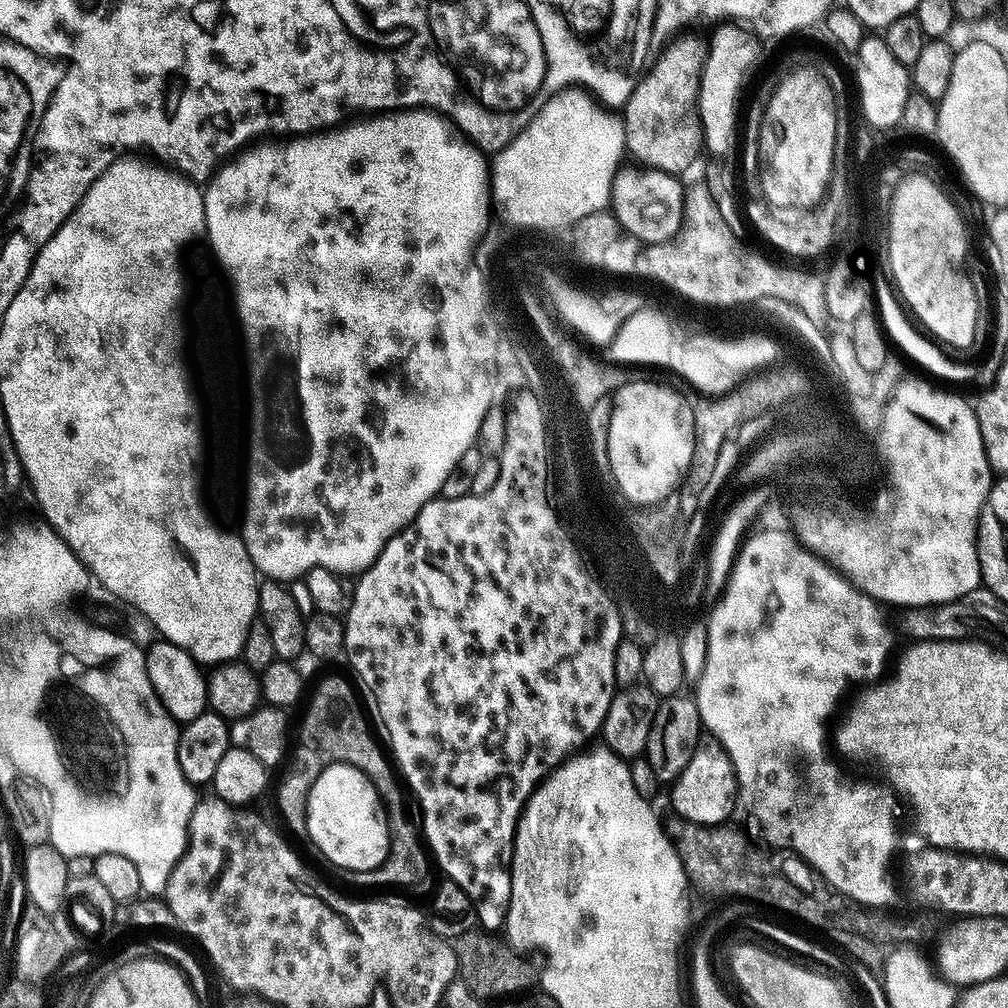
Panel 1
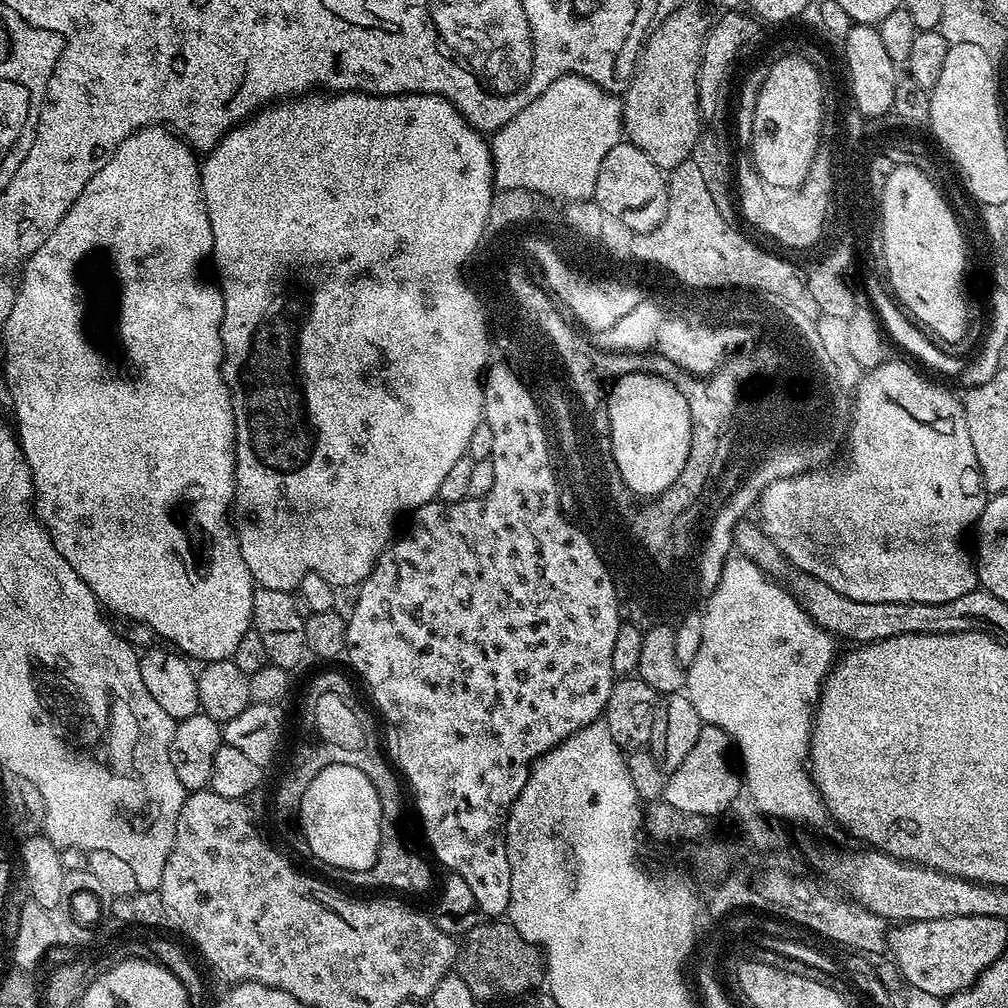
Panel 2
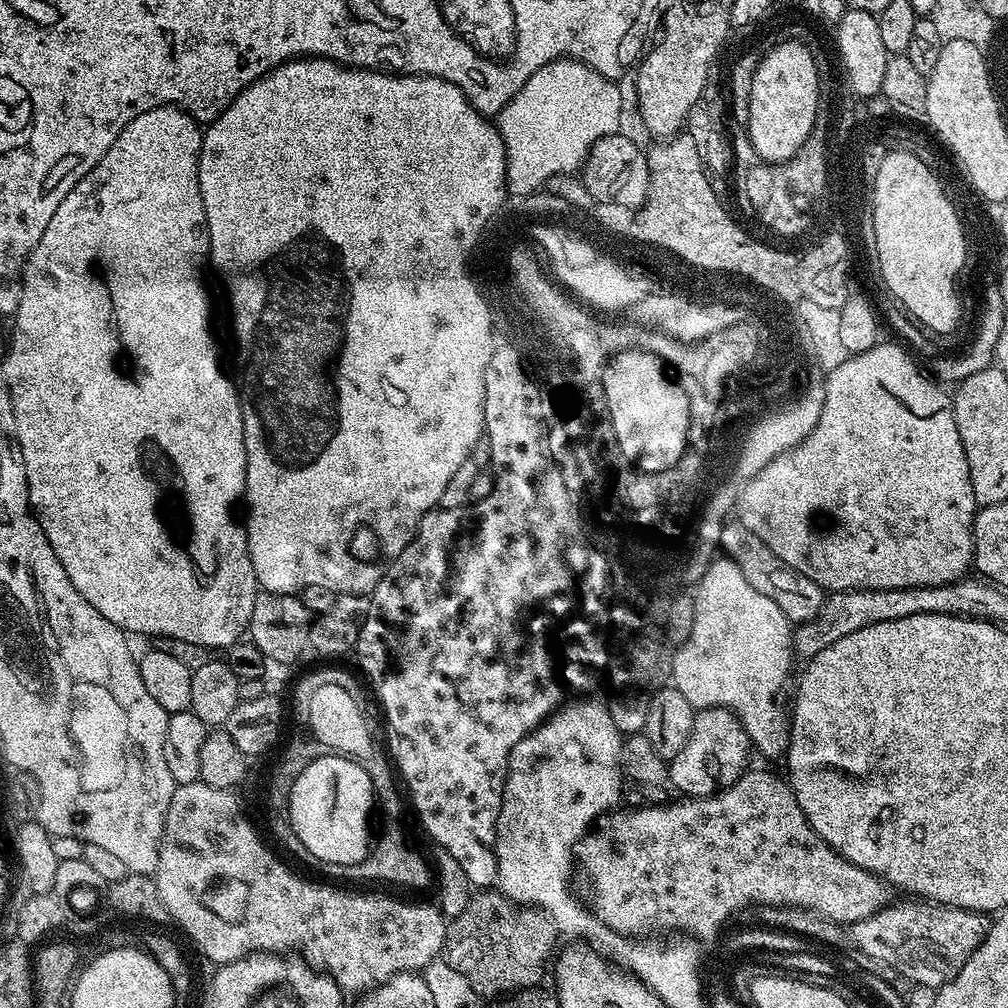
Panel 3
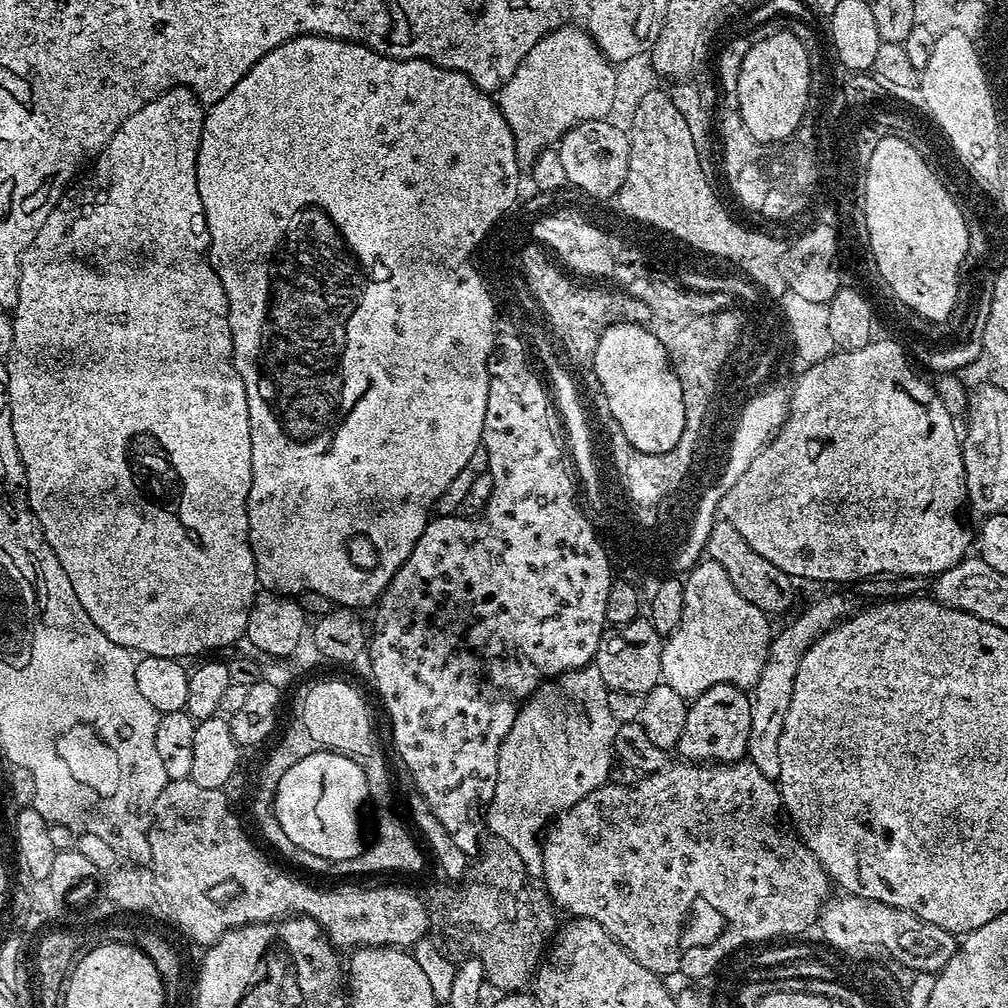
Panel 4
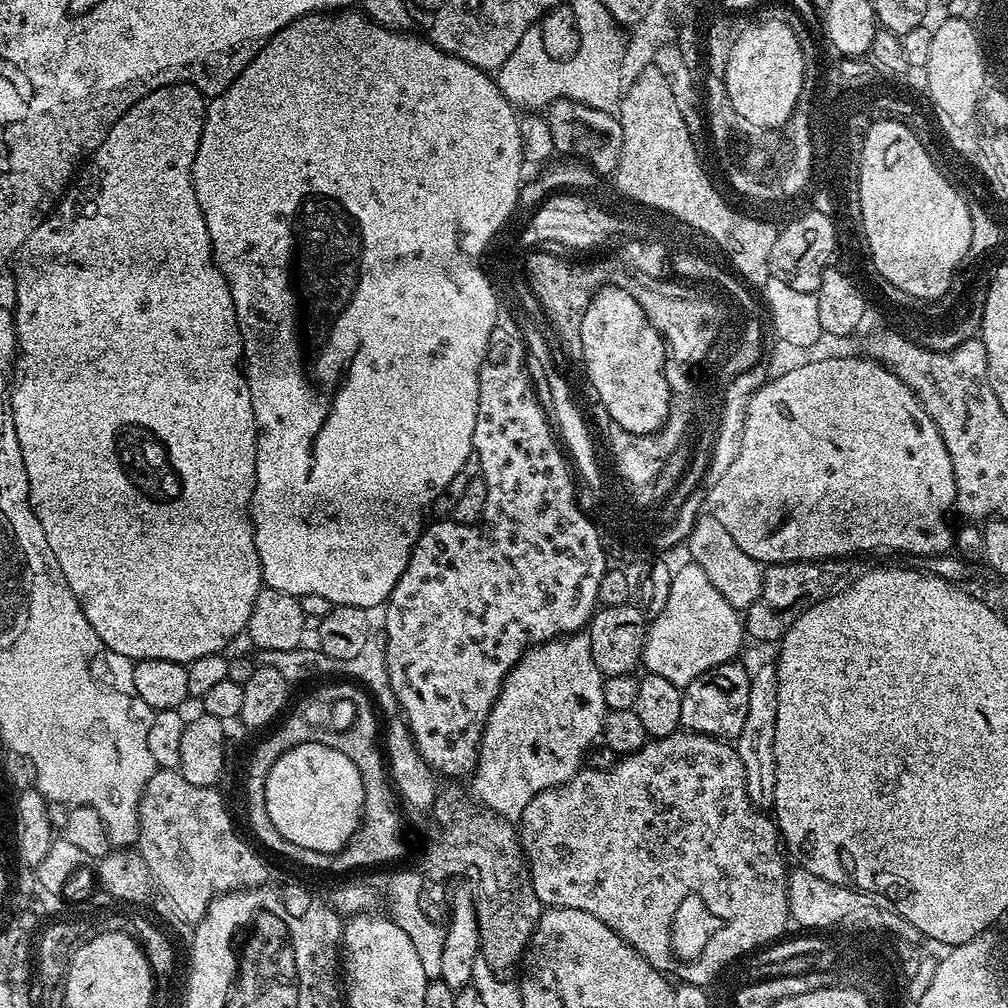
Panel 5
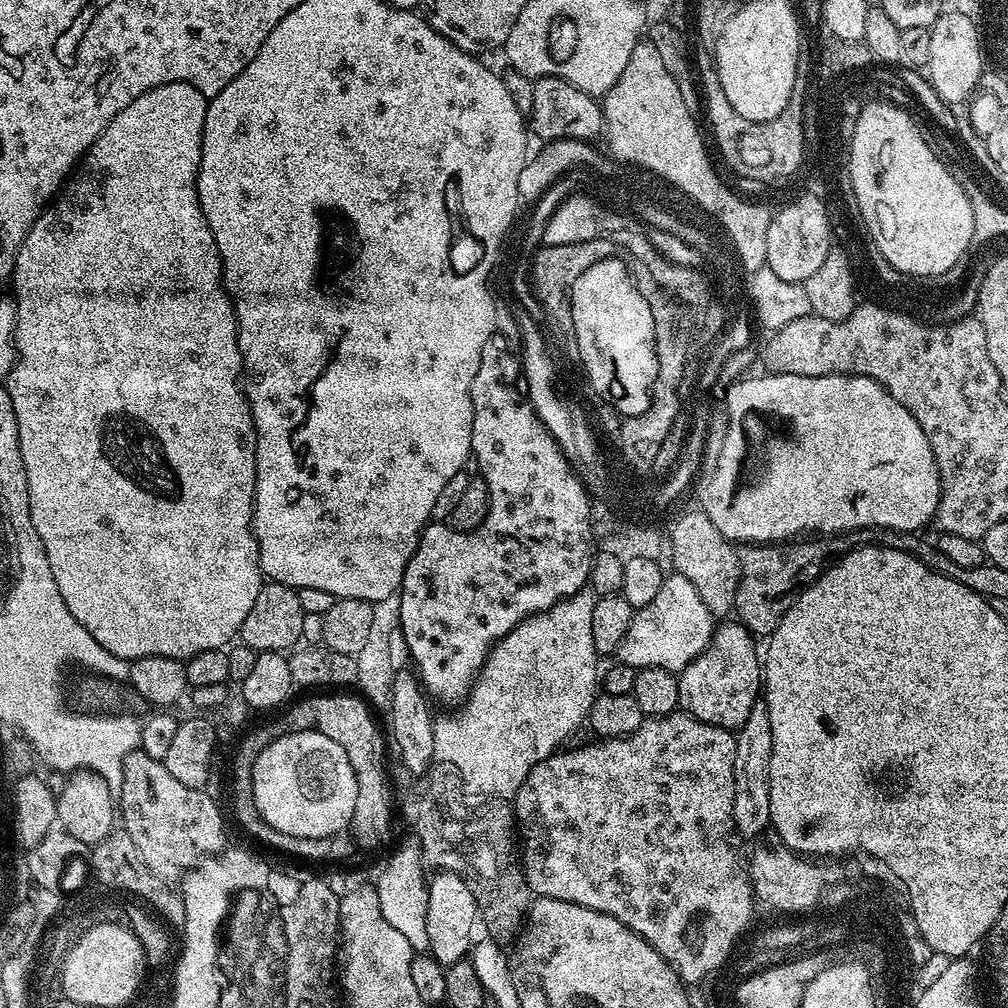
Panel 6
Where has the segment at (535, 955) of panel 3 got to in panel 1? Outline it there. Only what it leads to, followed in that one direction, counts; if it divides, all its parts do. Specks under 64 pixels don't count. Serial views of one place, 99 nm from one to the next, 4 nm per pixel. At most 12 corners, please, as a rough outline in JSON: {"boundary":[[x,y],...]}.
{"boundary":[[499,935],[454,940],[456,971],[485,1001],[527,993],[534,968]]}

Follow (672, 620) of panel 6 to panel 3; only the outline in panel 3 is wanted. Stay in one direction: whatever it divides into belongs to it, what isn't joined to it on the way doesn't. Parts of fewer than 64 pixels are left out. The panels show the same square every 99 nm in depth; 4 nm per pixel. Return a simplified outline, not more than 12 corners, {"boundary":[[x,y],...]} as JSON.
{"boundary":[[733,560],[694,585],[671,687],[783,757],[794,625]]}

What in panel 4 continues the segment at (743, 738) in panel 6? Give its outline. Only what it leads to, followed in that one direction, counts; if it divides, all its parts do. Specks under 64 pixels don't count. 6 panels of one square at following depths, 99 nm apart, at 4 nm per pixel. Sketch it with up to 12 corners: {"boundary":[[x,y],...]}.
{"boundary":[[828,590],[768,645],[750,689],[747,759],[779,781],[778,738],[798,662],[853,615],[848,590]]}

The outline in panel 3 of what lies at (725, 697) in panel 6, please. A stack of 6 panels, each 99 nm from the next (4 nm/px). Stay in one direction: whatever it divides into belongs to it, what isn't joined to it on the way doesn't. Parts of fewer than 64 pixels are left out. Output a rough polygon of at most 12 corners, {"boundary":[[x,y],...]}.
{"boundary":[[730,708],[699,709],[668,784],[712,796],[749,771]]}

